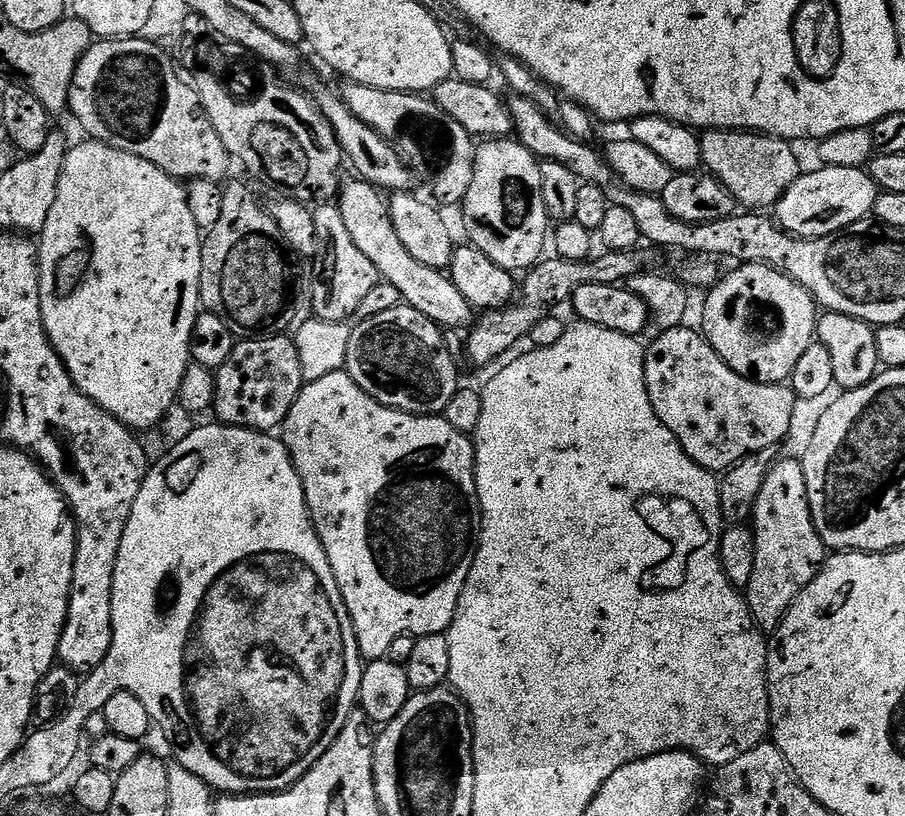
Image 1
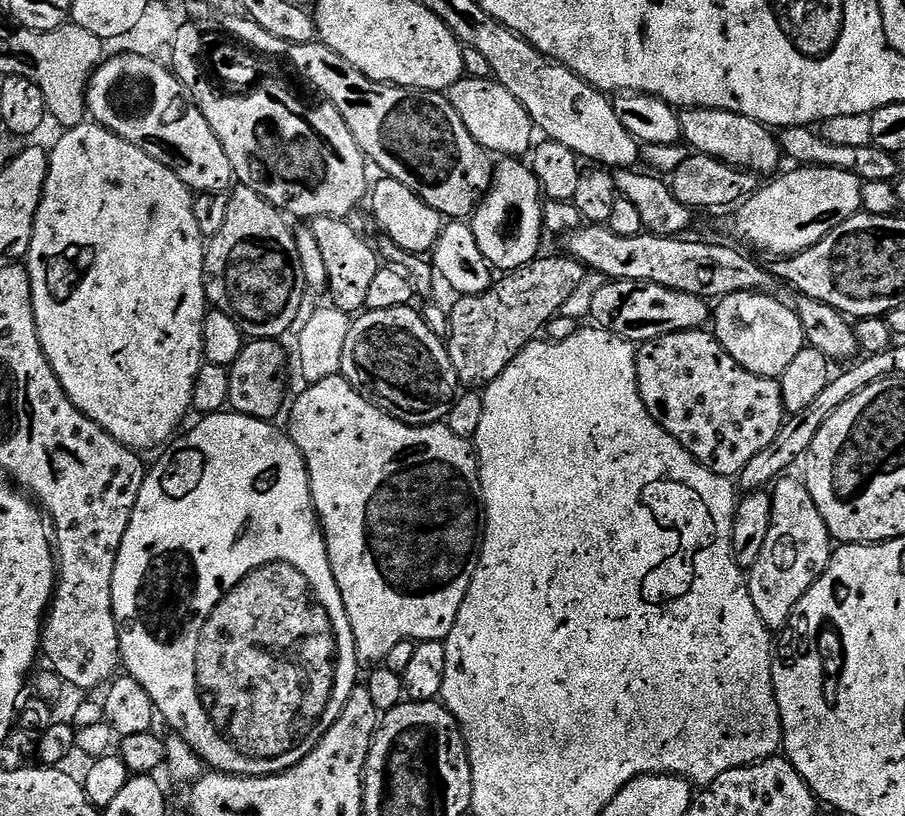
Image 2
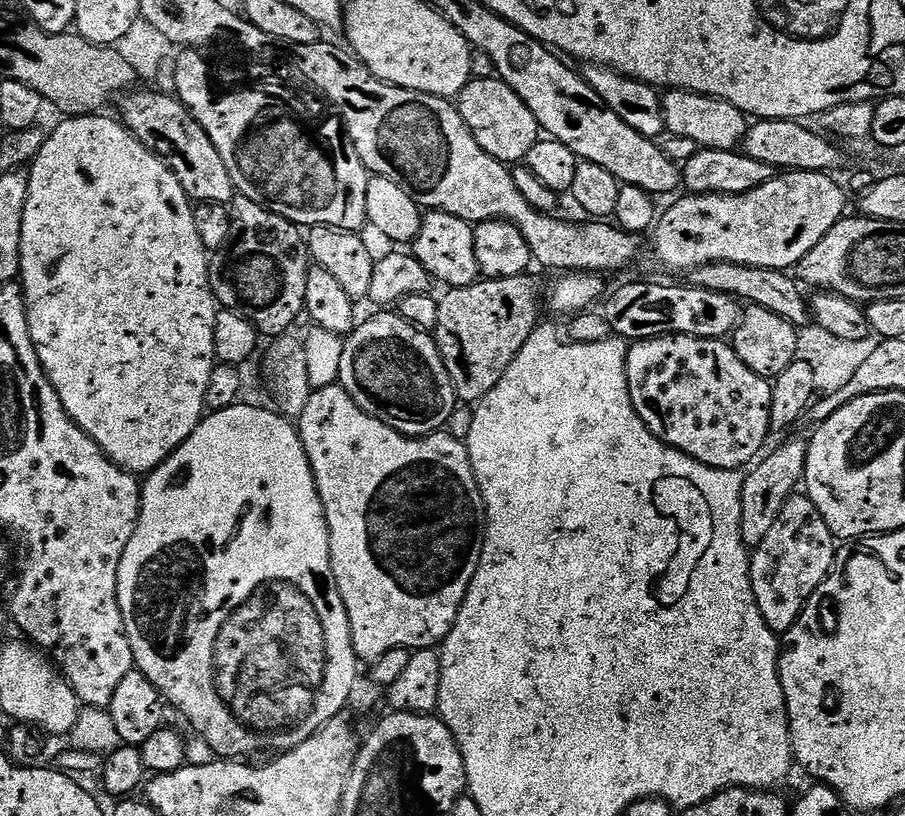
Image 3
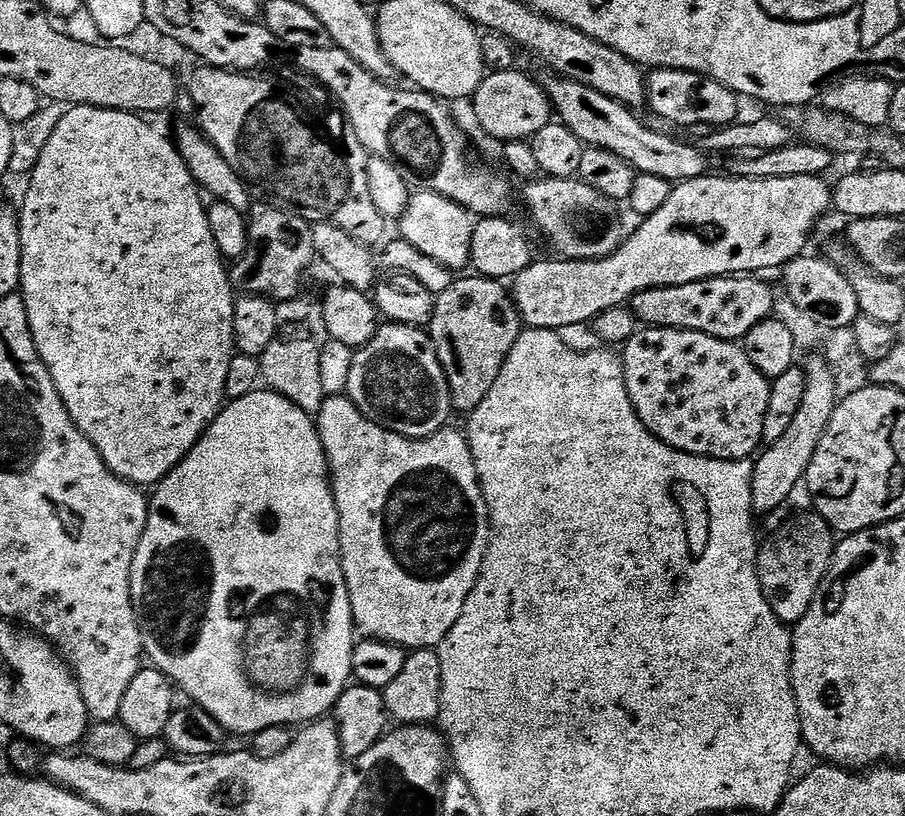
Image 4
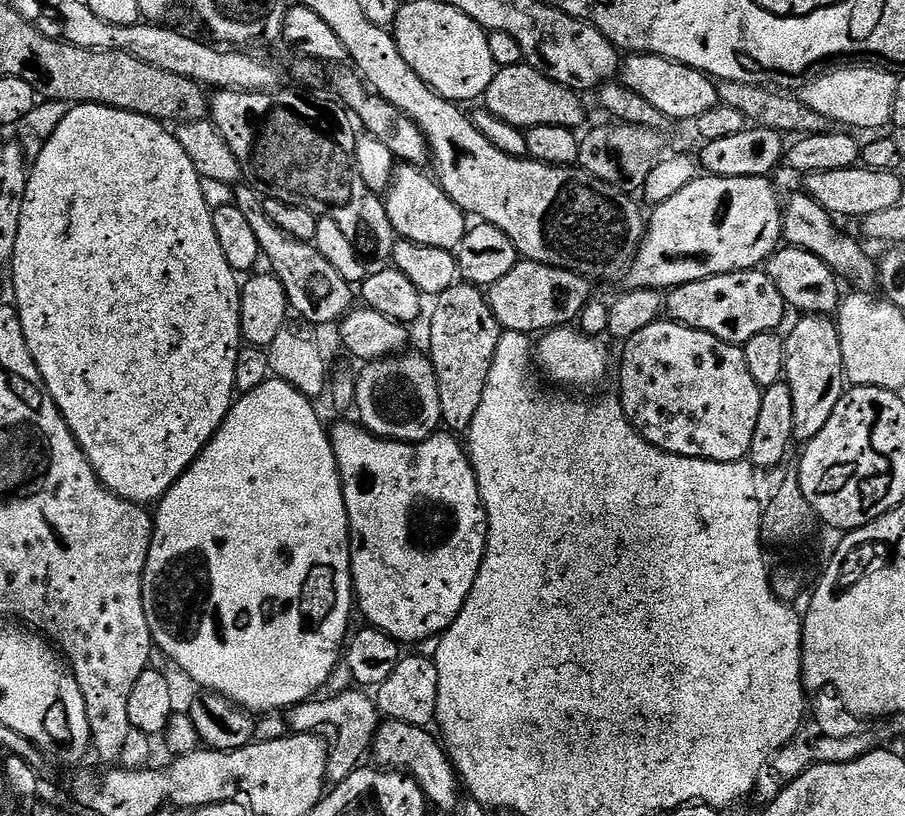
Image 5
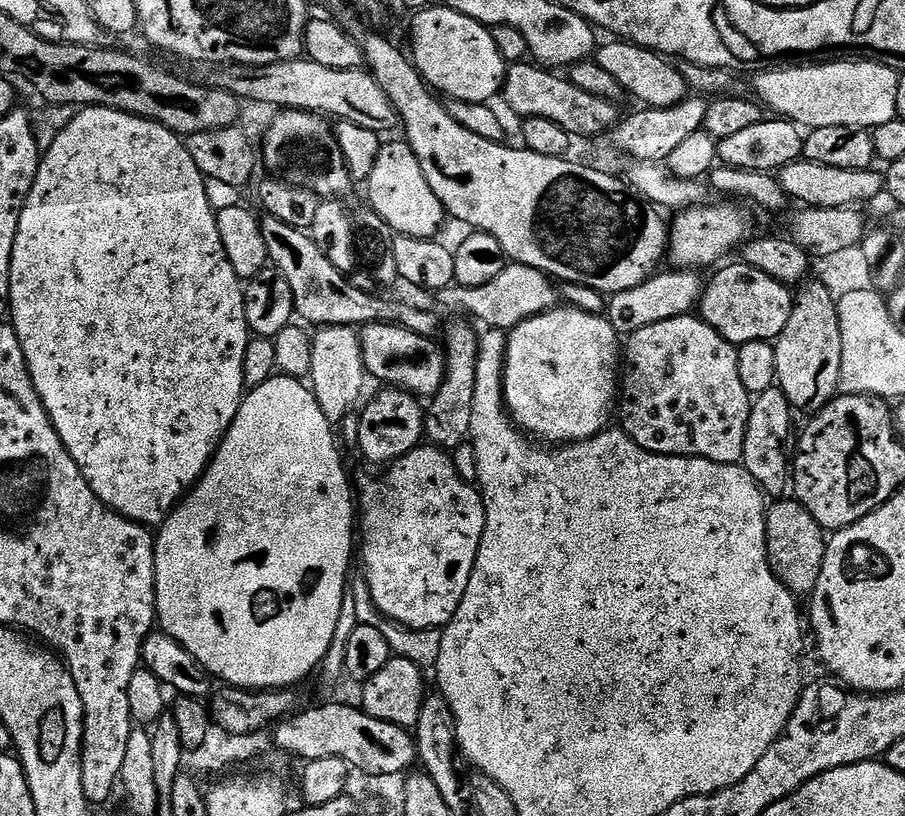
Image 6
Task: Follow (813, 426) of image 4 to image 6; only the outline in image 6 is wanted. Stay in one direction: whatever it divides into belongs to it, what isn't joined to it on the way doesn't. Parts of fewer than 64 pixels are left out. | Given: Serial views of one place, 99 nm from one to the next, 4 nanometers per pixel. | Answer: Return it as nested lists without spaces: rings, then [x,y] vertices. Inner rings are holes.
[[[821,282],[805,283],[794,296],[790,322],[786,330],[776,339],[776,384],[791,402],[793,409],[805,408],[808,414],[815,414],[830,403],[840,391],[842,370],[842,331],[839,329],[837,298]]]

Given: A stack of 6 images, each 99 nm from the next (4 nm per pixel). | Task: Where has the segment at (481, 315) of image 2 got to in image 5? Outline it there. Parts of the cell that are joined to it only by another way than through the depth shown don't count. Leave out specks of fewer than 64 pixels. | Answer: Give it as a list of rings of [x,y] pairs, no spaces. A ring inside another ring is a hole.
[[[457,282],[434,304],[428,357],[438,378],[441,421],[449,431],[460,434],[467,431],[478,410],[502,329],[490,310],[487,295],[477,285]]]

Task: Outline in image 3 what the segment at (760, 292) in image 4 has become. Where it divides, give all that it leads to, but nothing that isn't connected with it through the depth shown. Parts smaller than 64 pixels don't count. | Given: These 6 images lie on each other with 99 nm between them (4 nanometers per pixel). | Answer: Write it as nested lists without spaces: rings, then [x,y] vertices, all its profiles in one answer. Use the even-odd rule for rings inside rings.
[[[640,280],[637,284],[622,285],[612,297],[609,295],[603,301],[605,304],[602,306],[602,313],[611,324],[611,331],[629,342],[649,340],[655,336],[697,336],[707,340],[724,340],[731,337],[742,315],[741,301],[728,293],[681,284],[647,284],[646,281]]]

